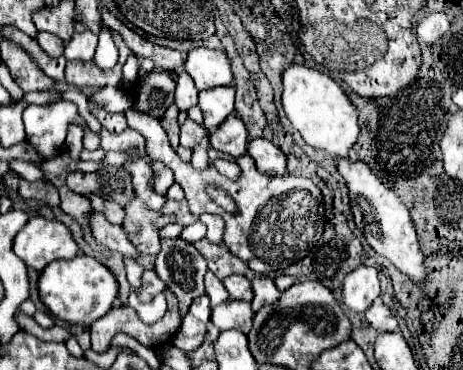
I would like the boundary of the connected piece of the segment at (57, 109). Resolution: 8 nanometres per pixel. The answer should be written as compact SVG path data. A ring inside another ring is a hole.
M59 101L49 107L29 105L23 113L23 123L29 145L43 159L51 159L63 151L69 125L85 127L85 119L71 101Z

